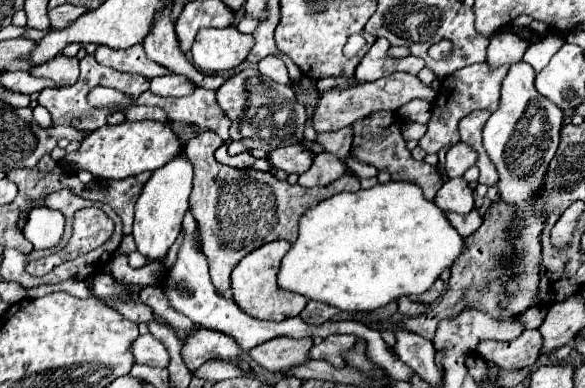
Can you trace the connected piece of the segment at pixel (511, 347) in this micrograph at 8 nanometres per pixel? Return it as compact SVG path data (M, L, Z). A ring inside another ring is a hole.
M524 330L522 336L512 342L486 340L478 346L482 358L492 360L506 370L530 368L538 360L540 350L542 350L542 334L538 330Z

